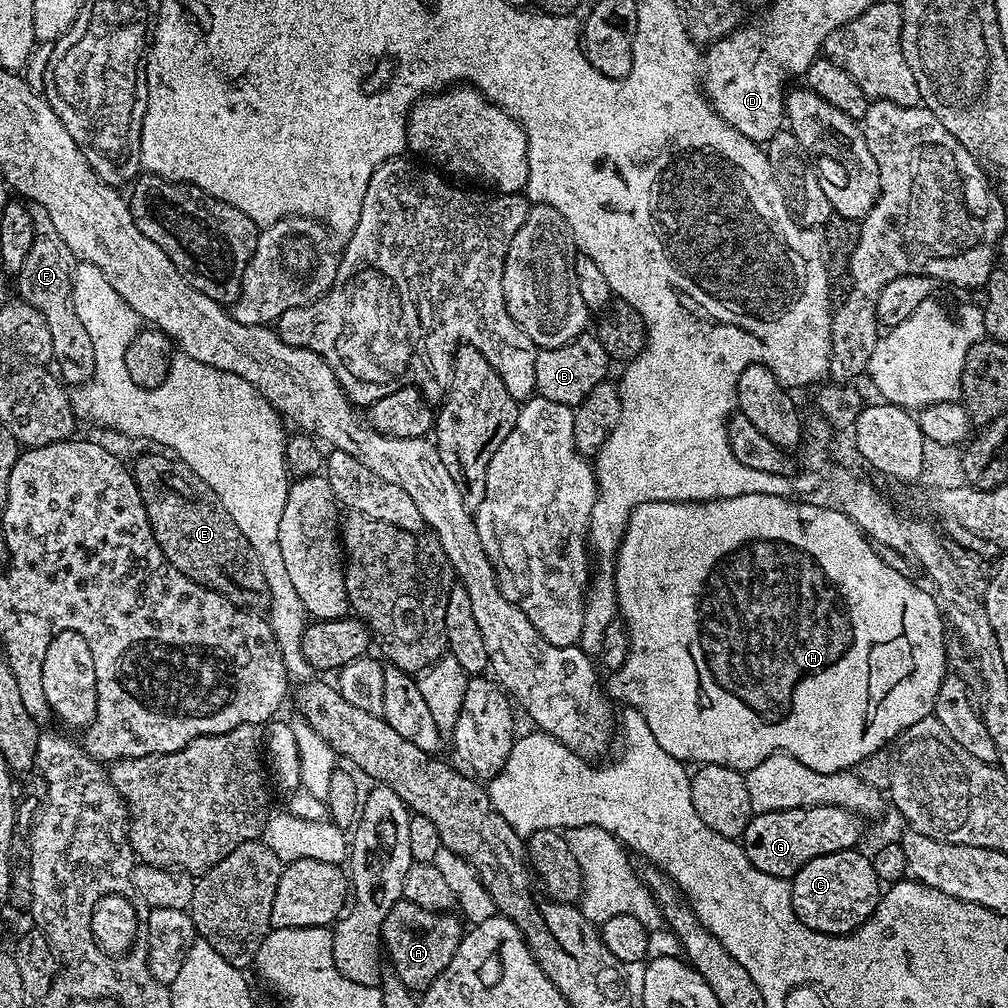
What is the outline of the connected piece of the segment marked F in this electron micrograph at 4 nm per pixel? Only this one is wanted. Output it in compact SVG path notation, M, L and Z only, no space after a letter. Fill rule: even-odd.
M31 205L34 218L34 243L26 256L25 265L16 274L18 280L19 299L29 303L40 311L50 328L53 338L52 359L57 365L64 367L64 375L68 376L67 385L87 385L96 375L96 358L92 355L88 336L84 333L82 323L72 308L72 284L75 276L76 256L62 241L58 230L54 230L54 222L50 222L50 214L42 210L42 206Z

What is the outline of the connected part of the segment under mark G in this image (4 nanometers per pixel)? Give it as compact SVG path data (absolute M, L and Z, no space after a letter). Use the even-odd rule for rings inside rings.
M836 806L757 812L742 835L744 853L758 870L771 876L791 878L814 858L855 849L859 845L856 843L860 840L860 824L861 817Z

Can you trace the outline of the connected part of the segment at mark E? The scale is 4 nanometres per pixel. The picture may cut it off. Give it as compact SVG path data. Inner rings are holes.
M160 454L164 456L140 456L136 460L136 468L131 469L131 474L136 480L136 485L138 486L138 490L140 491L140 497L142 498L142 502L146 506L146 514L150 518L150 526L152 527L152 533L154 534L154 538L158 542L158 546L164 551L166 554L166 558L171 564L175 566L182 574L186 574L186 578L190 578L194 582L198 582L199 584L203 584L206 588L212 588L218 594L222 594L226 597L226 599L231 604L236 604L239 608L245 610L260 610L265 607L266 604L266 589L264 586L264 575L262 574L262 570L257 565L255 556L252 555L252 548L243 542L237 542L237 544L232 544L232 536L234 538L240 536L240 531L238 530L238 526L234 526L234 522L230 518L230 514L226 514L226 510L224 507L220 505L220 503L216 500L216 495L212 493L211 490L206 486L206 482L202 482L202 478L198 478L188 467L184 464L181 464L179 460L173 458L168 454Z

